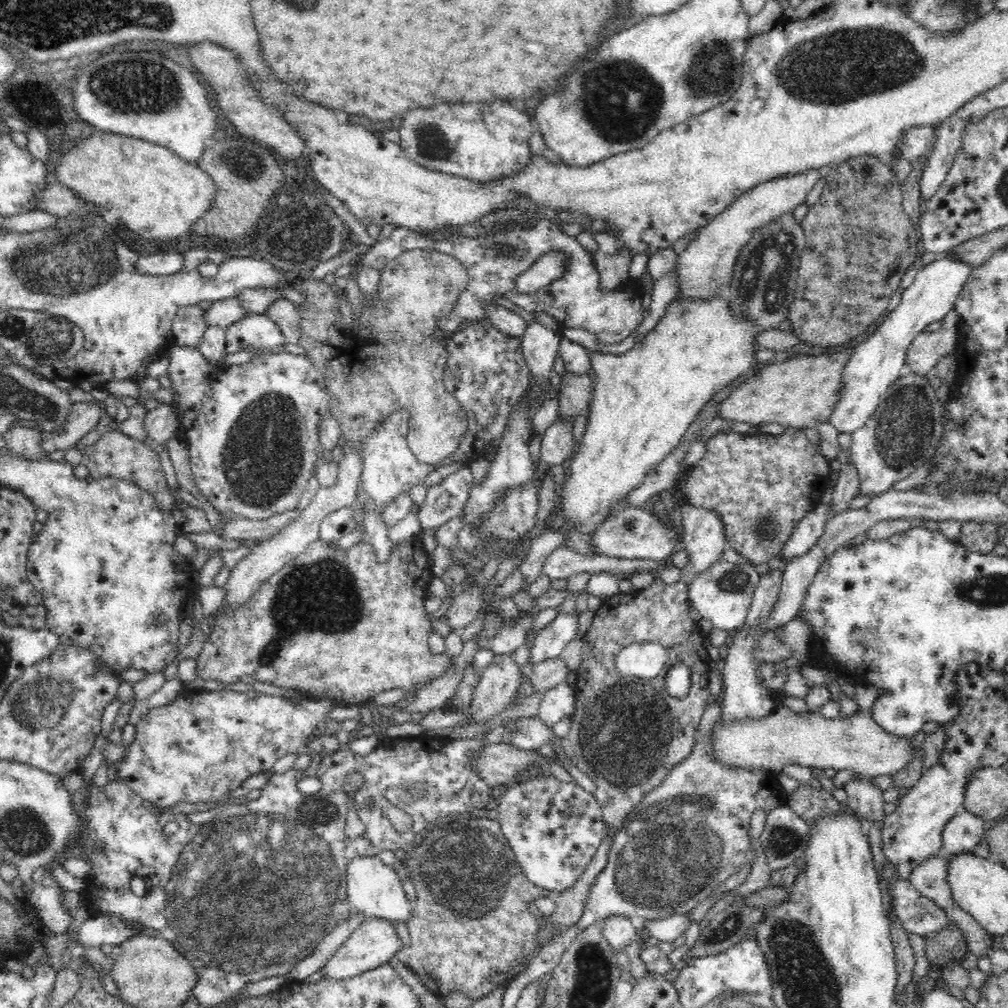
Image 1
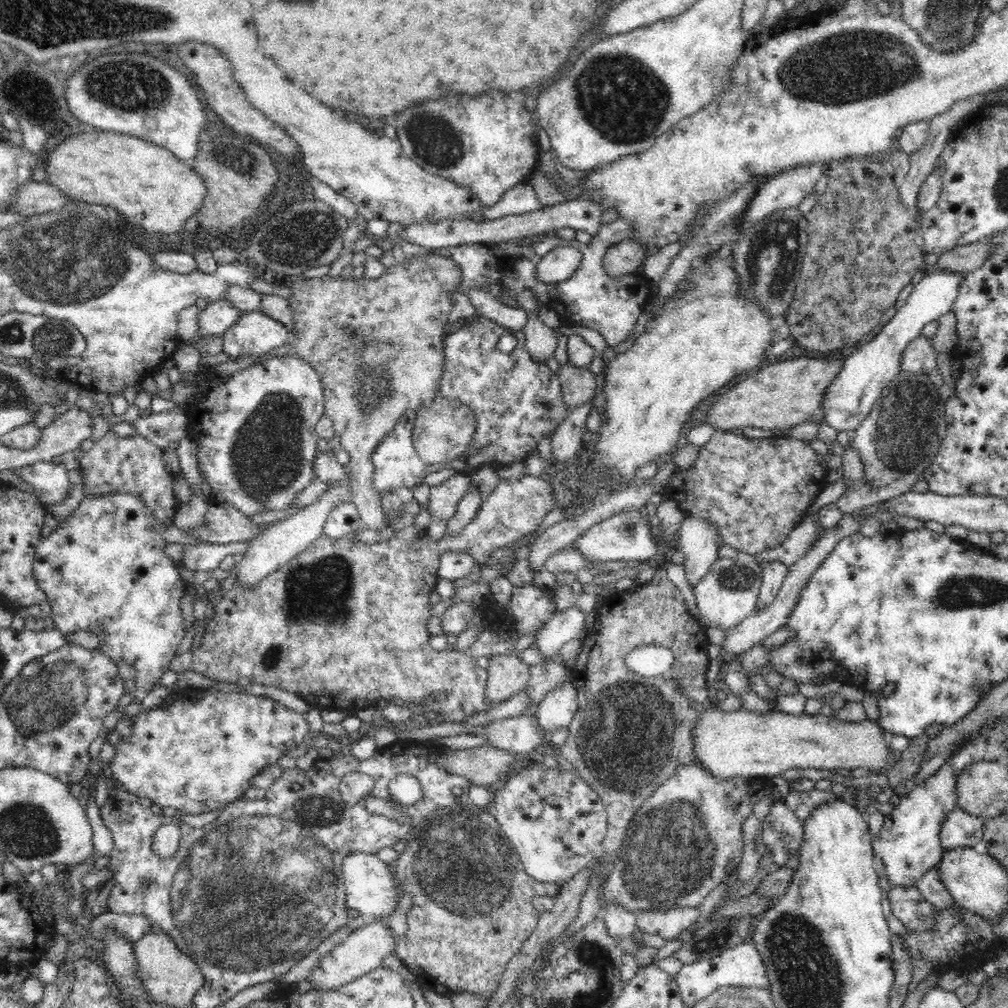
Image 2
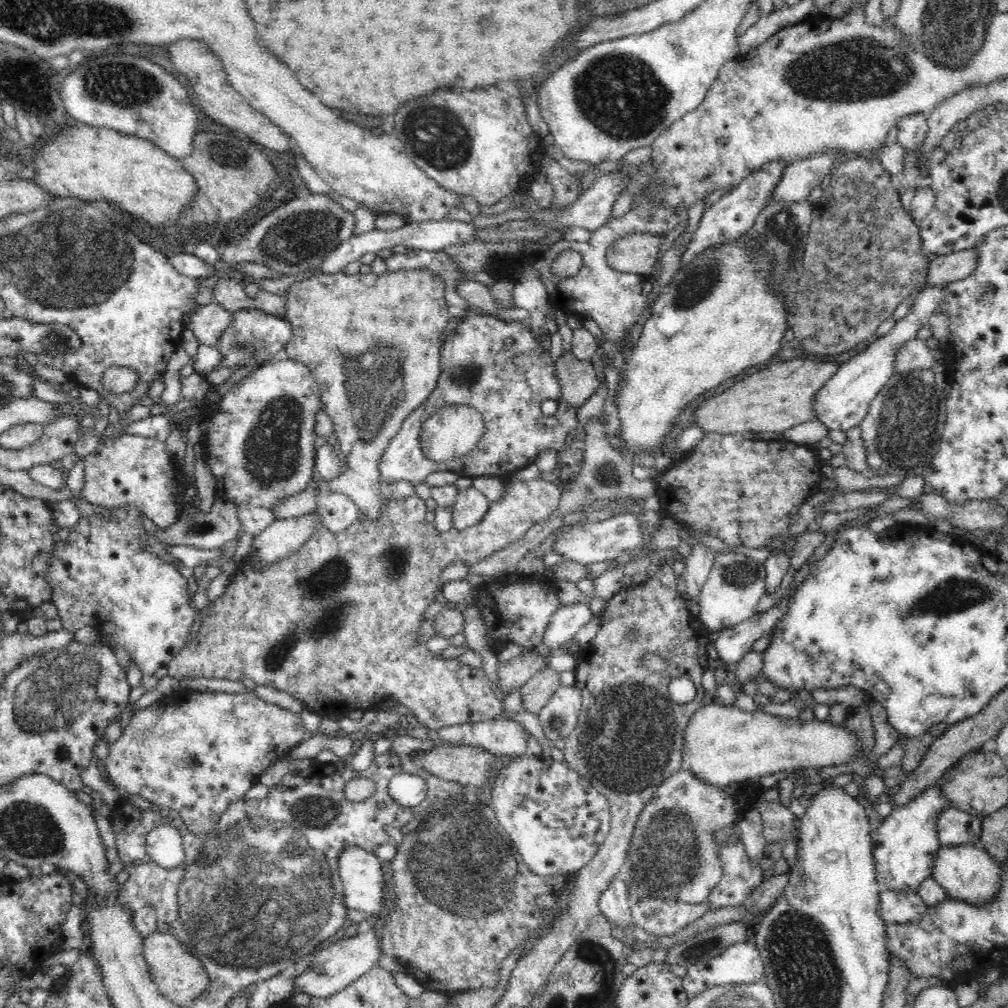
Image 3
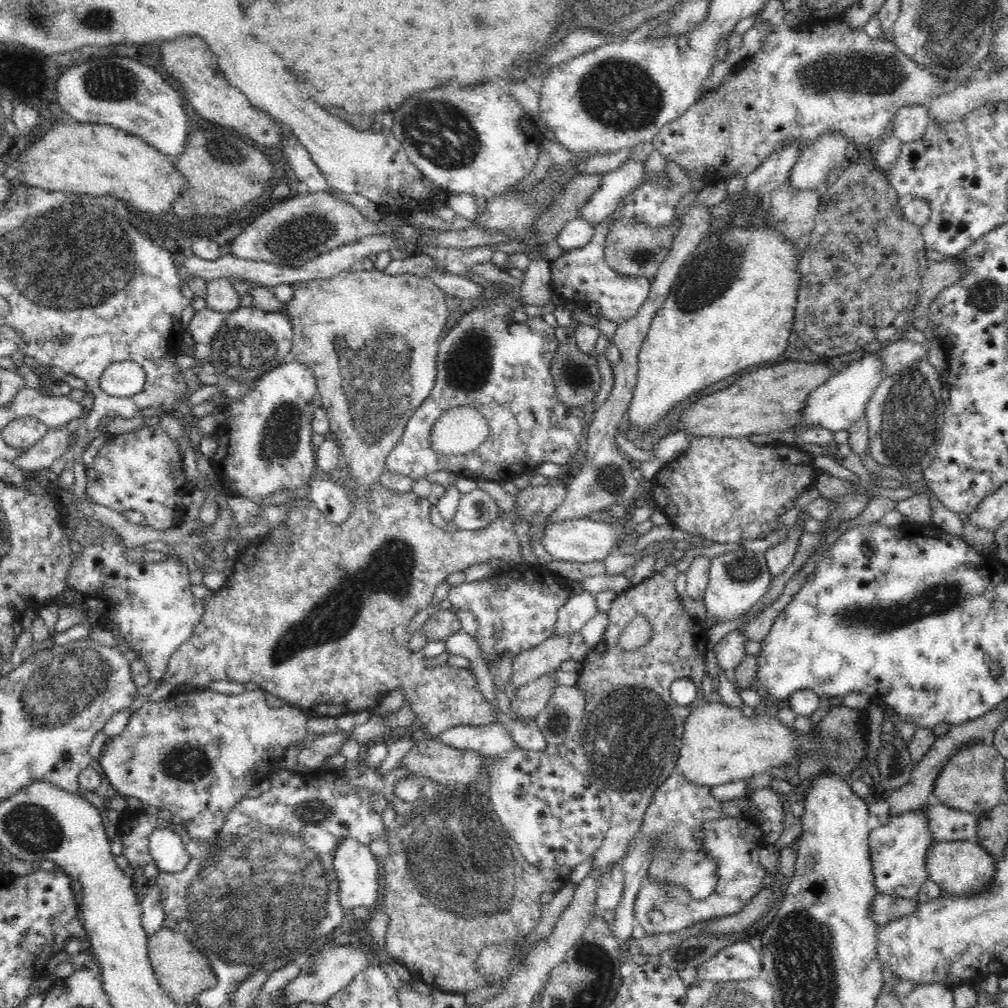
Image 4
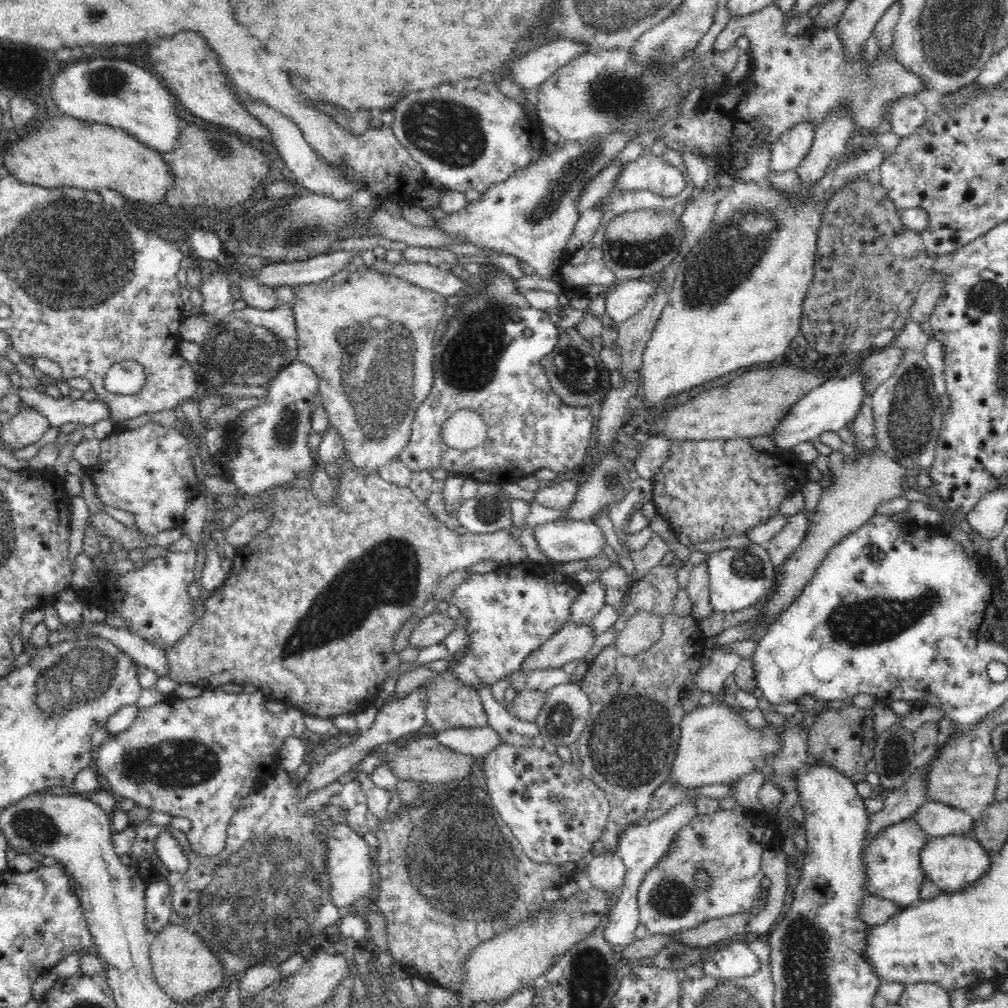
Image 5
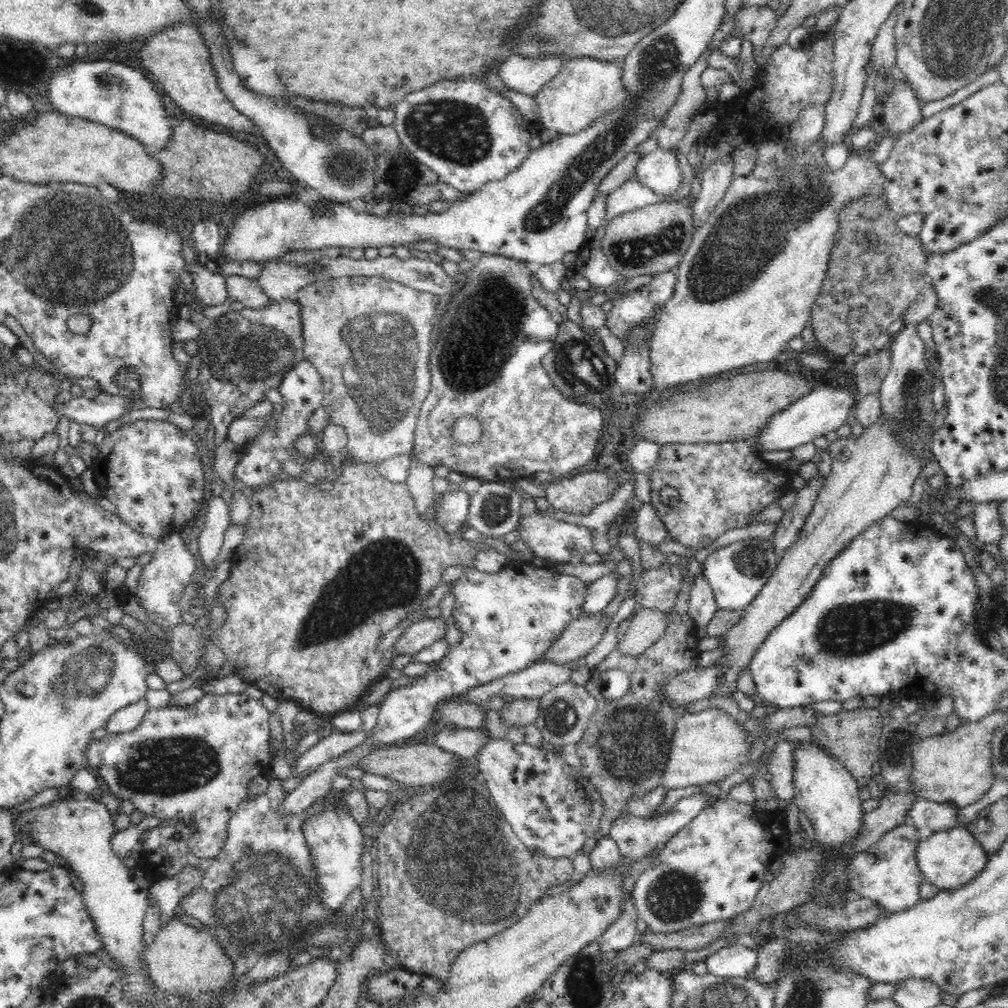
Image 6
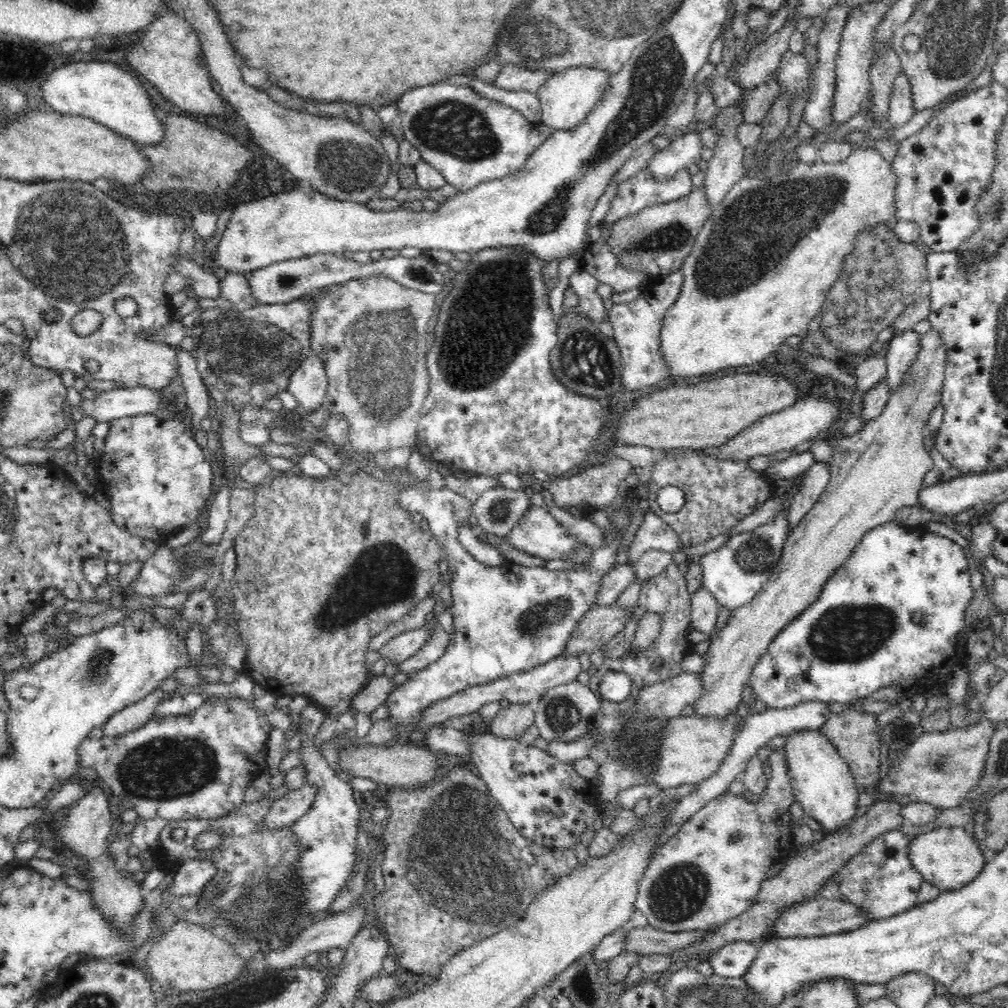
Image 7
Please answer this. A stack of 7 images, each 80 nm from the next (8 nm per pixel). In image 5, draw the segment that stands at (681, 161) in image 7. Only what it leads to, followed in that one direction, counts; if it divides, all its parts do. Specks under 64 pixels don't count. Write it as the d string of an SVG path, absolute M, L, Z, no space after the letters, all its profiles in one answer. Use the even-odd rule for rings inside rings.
M652 154L640 156L634 162L626 163L617 176L612 191L648 189L662 196L676 196L686 186L683 173L668 163L666 156Z

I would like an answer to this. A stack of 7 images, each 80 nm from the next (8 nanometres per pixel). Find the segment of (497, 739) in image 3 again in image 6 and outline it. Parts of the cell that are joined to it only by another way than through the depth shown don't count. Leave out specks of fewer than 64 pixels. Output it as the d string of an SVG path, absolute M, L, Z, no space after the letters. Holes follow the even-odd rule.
M447 727L435 732L435 742L440 749L454 753L457 757L472 758L490 742L487 729Z

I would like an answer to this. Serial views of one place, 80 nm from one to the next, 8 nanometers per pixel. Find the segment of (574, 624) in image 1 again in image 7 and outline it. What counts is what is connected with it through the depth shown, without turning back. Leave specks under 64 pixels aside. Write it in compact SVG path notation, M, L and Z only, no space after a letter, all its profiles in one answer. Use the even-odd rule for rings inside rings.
M616 565L610 572L602 576L599 584L599 593L595 598L594 606L608 606L615 604L616 599L624 589L636 578L634 565Z

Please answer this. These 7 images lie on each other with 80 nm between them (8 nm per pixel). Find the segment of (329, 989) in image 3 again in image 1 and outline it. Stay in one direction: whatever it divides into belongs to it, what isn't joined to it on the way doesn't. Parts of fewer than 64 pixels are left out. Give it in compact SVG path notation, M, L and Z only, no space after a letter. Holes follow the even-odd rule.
M376 917L367 918L353 931L350 938L334 952L334 956L326 962L322 968L325 971L324 978L327 980L346 980L346 978L354 978L358 974L364 974L377 966L388 963L391 958L396 956L402 946L402 940L398 937L396 925L392 921Z

